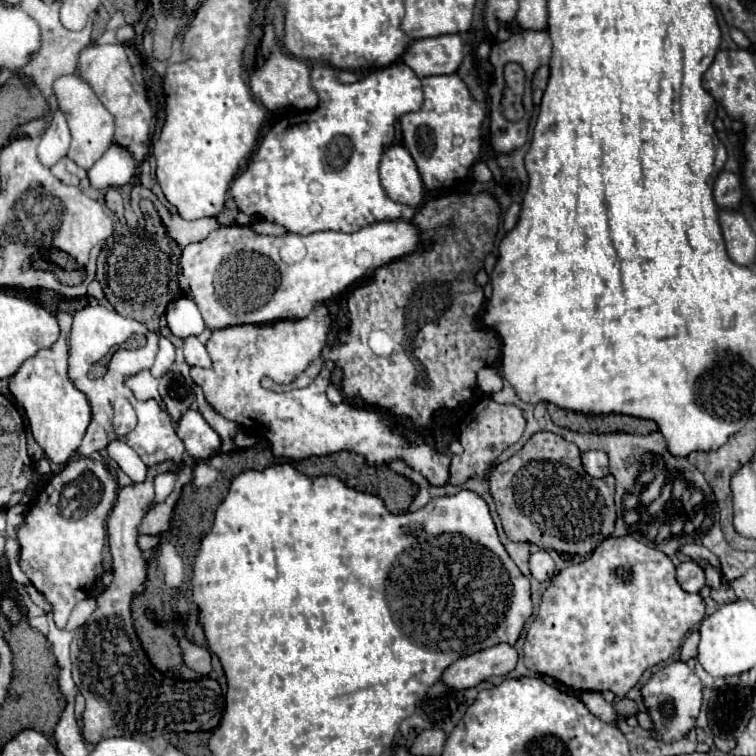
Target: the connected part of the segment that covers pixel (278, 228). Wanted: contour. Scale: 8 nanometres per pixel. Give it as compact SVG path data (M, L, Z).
M258 221L252 225L252 229L256 233L286 233L286 229L282 225L276 225L276 223L270 223L270 221Z

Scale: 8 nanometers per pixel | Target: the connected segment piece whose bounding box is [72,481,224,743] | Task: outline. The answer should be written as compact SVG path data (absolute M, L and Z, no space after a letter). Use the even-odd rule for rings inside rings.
M146 481L146 483L138 483L138 485L130 485L124 487L124 489L120 489L118 491L118 499L116 499L116 505L114 505L114 509L108 515L108 543L110 546L110 553L112 554L112 559L114 559L114 581L112 581L112 585L104 591L104 593L100 593L98 597L96 597L96 609L94 609L94 613L90 615L90 619L88 619L88 625L84 625L84 627L80 627L78 631L76 631L76 637L74 637L74 641L72 641L72 675L74 675L74 681L76 681L76 685L80 685L80 693L84 695L84 699L86 699L86 709L84 709L84 715L82 715L82 733L84 733L84 739L88 741L88 743L98 743L98 741L102 741L104 737L132 737L132 739L138 739L138 741L148 741L148 739L152 739L152 737L158 737L158 735L168 735L168 733L182 733L182 731L210 731L210 729L214 729L218 723L220 723L220 719L222 719L222 713L224 713L224 697L222 697L222 691L220 691L220 685L218 685L218 681L216 679L210 679L210 677L202 677L200 681L184 681L184 679L172 679L172 677L166 677L166 675L162 675L156 667L152 667L152 663L148 663L148 657L144 657L144 649L142 649L142 645L140 645L140 641L138 641L138 637L136 637L136 631L134 631L134 625L132 625L132 599L134 599L134 595L140 595L142 591L144 591L144 581L146 581L146 559L144 559L144 555L142 555L142 551L140 551L140 547L138 547L138 527L140 527L140 523L142 523L144 515L146 515L146 511L150 509L150 505L154 503L154 487L152 487L152 483L150 481Z

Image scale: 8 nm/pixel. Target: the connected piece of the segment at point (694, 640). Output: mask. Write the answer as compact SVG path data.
M692 631L692 633L688 635L686 643L682 645L682 657L680 657L682 661L688 661L688 659L696 657L696 653L698 653L698 639L700 639L698 631Z

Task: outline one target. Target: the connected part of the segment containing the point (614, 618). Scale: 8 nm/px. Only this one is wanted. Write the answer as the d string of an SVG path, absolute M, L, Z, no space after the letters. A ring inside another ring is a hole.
M624 535L624 537L608 537L604 539L596 549L594 553L578 563L578 565L570 565L566 569L562 569L548 585L548 589L544 591L542 595L542 601L540 601L540 609L538 609L538 617L532 621L528 633L526 633L526 641L524 641L524 663L530 671L534 673L542 673L542 675L548 675L576 691L612 691L614 695L618 697L624 697L628 689L632 689L638 679L642 677L642 673L652 667L652 665L658 665L658 663L664 663L668 659L672 659L674 651L678 649L680 645L680 639L696 625L704 619L704 601L698 593L686 593L678 581L676 581L676 567L674 563L668 559L668 555L664 555L662 551L654 549L654 547L648 547L640 541L636 541L634 537L630 535Z

